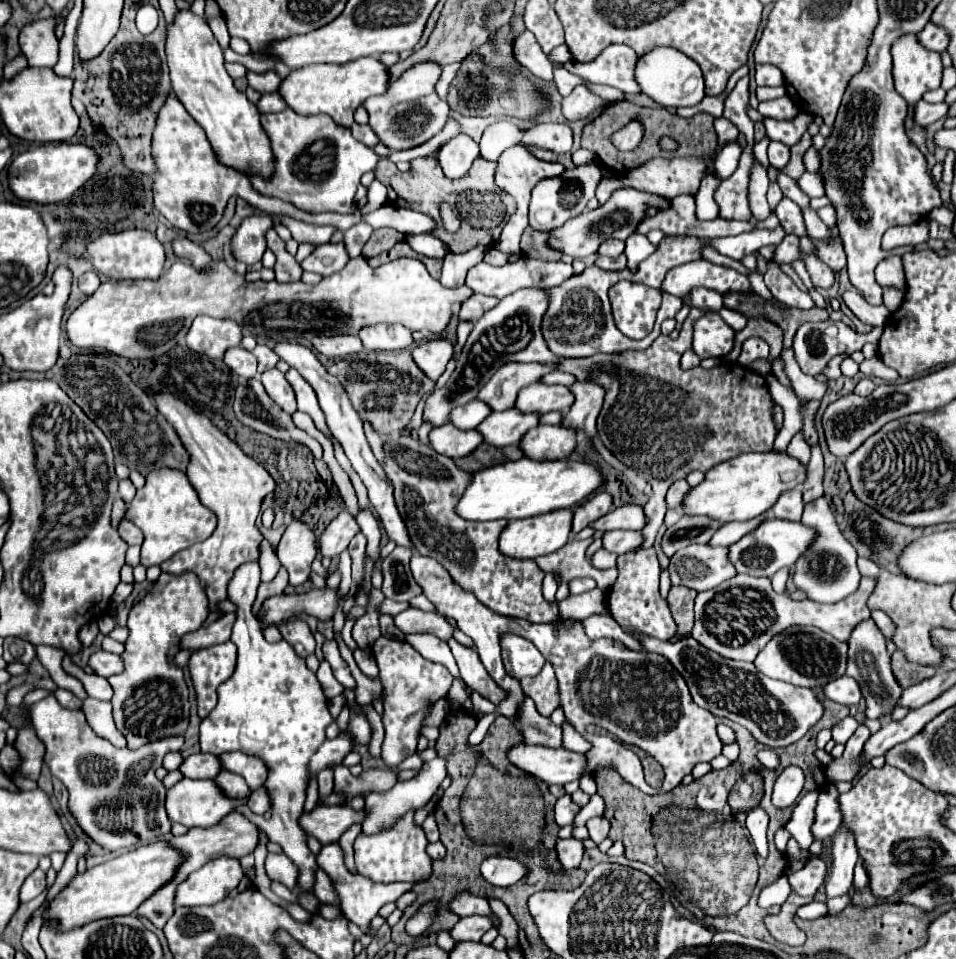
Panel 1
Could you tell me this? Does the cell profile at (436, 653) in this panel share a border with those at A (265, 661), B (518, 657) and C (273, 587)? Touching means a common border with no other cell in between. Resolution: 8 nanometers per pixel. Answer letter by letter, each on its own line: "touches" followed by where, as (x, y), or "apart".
A: apart
B: apart
C: apart

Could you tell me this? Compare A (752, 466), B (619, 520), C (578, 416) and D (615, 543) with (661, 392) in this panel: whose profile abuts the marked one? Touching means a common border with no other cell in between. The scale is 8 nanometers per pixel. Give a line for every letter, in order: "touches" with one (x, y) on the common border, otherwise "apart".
A: touches (738, 455)
B: touches (646, 516)
C: touches (602, 399)
D: touches (644, 538)

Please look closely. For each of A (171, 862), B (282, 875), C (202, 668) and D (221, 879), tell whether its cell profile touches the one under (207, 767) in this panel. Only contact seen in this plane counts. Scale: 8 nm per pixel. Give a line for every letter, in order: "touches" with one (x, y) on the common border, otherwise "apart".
A: apart
B: apart
C: apart
D: apart

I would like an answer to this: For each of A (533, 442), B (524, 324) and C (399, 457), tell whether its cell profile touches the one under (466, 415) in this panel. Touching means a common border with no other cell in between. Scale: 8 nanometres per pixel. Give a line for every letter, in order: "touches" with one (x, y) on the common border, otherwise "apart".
A: apart
B: touches (457, 406)
C: apart

